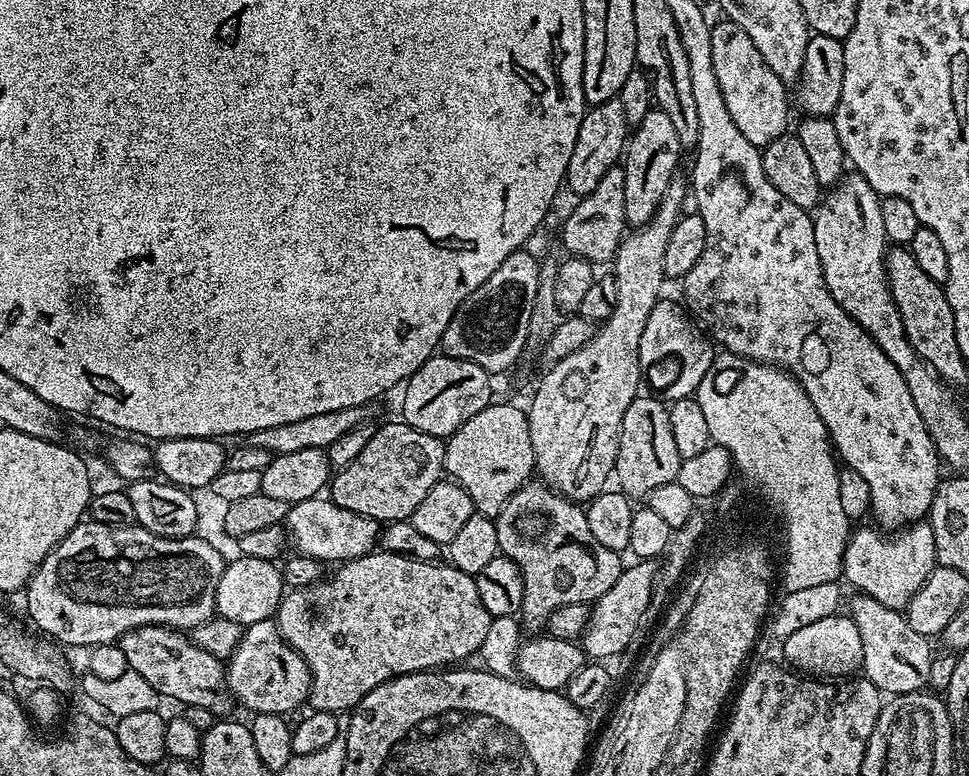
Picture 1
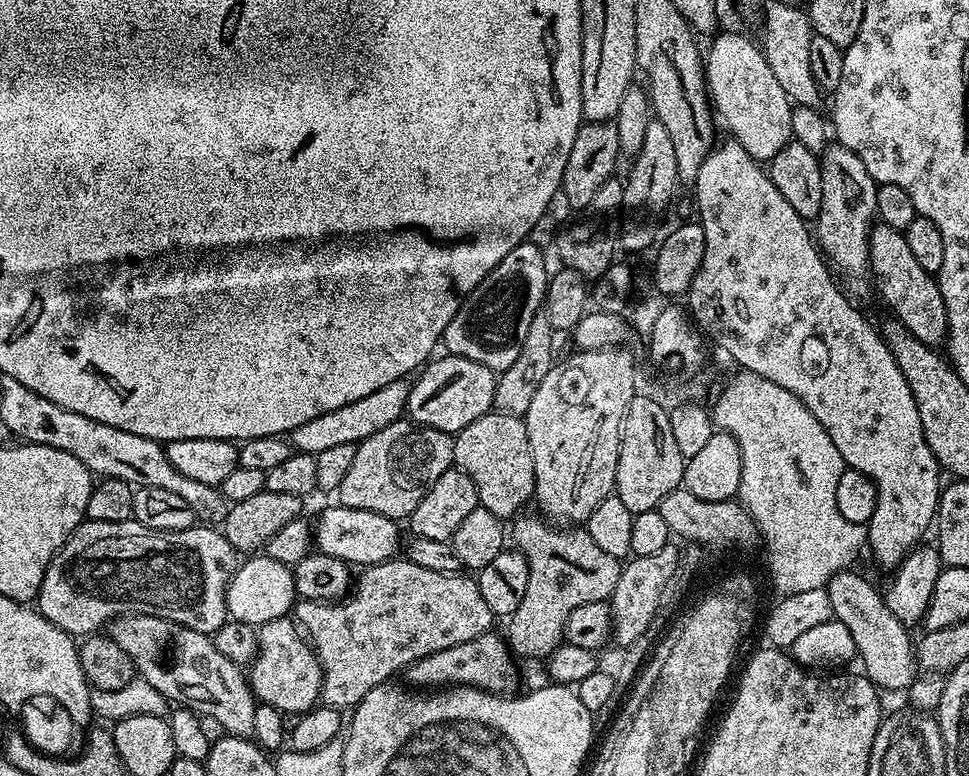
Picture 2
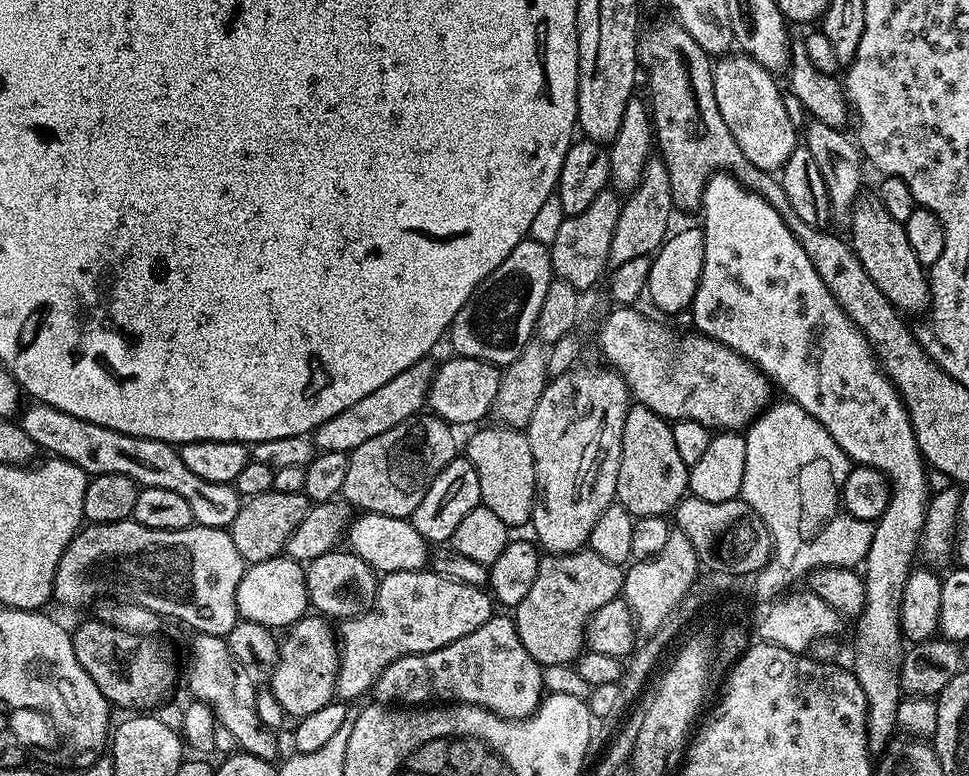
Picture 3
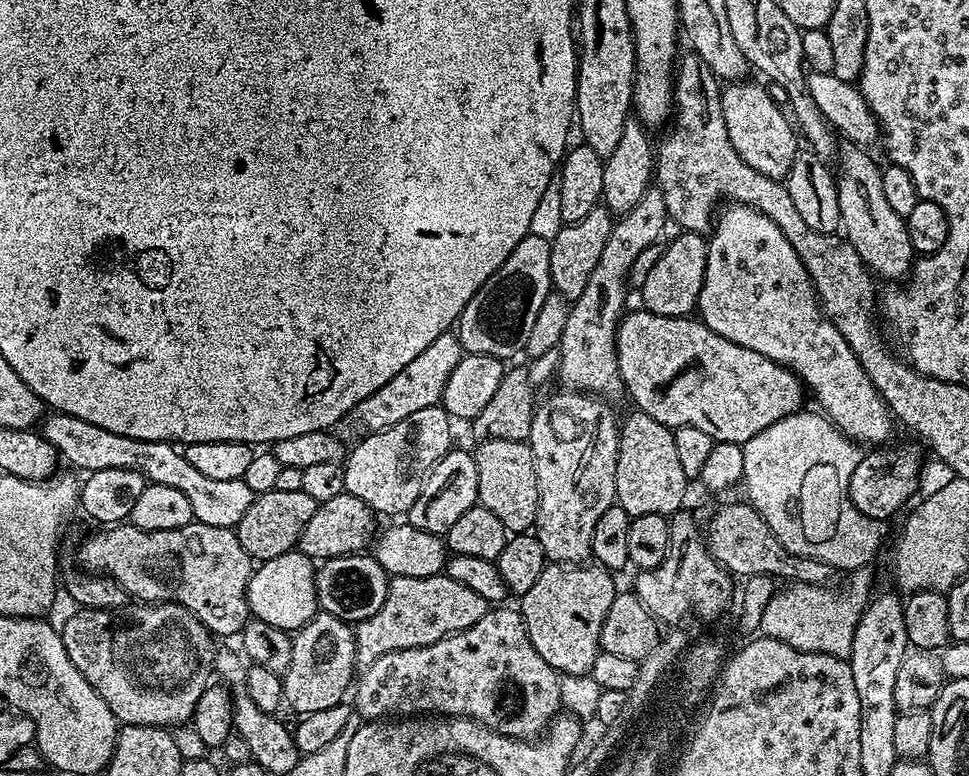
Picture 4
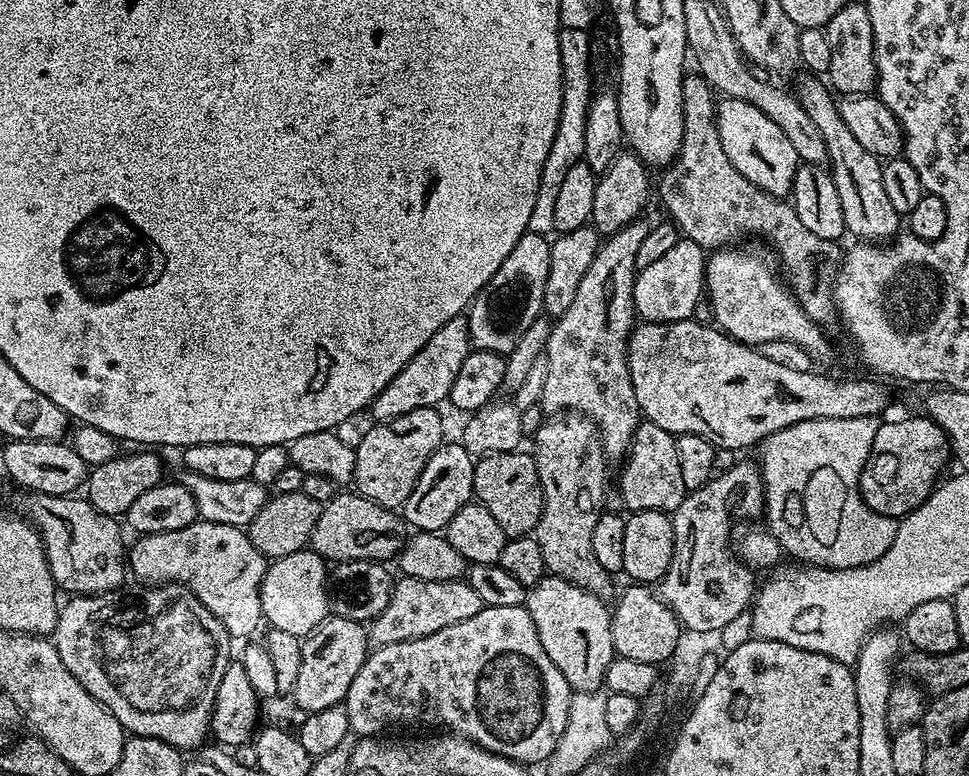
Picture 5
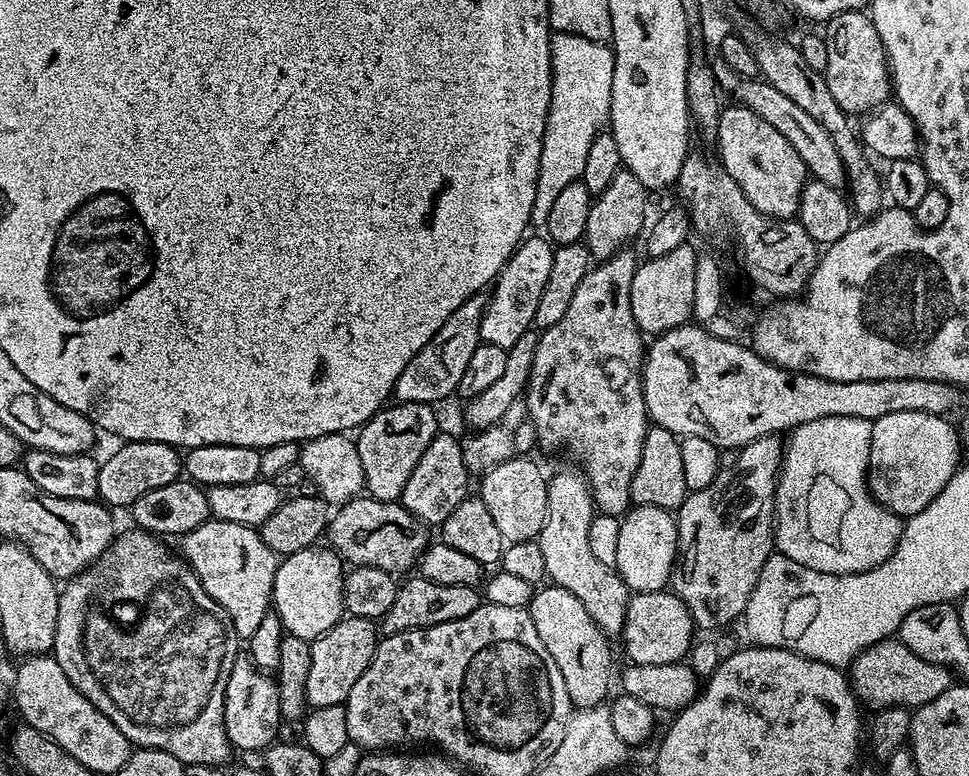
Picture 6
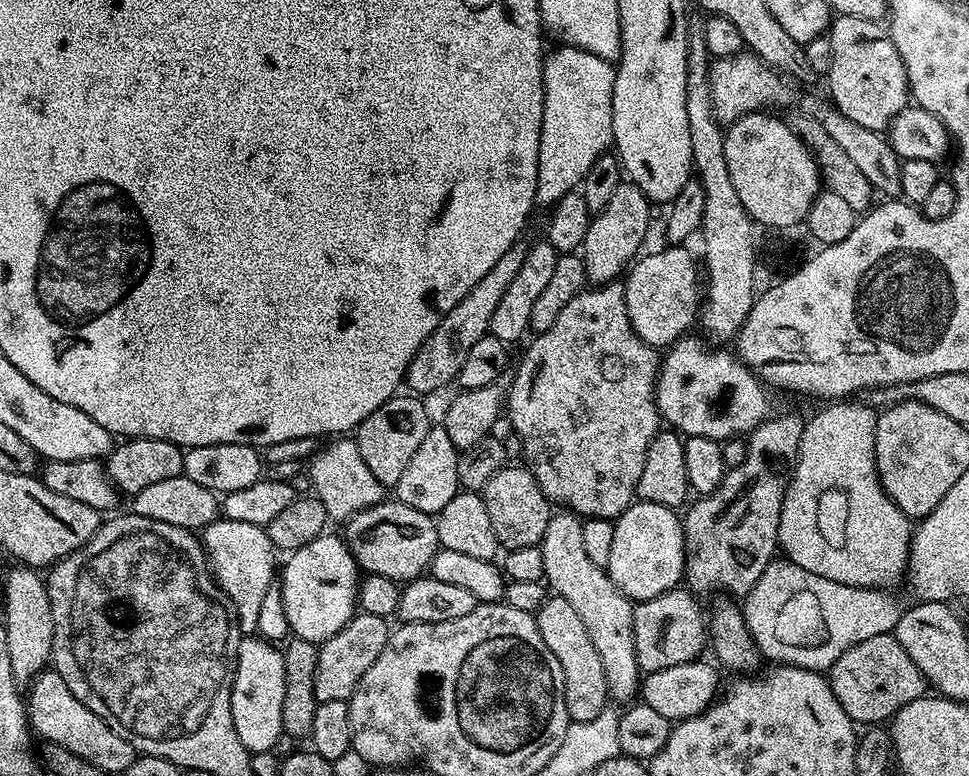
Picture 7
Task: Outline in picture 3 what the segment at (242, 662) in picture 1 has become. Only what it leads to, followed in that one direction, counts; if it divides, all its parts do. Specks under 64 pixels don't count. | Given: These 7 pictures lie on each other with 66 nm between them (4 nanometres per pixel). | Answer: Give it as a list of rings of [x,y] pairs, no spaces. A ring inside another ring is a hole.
[[[306,614],[287,629],[286,635],[280,640],[280,657],[275,662],[272,672],[270,690],[274,698],[282,706],[282,710],[289,717],[299,718],[306,714],[314,714],[314,710],[322,710],[322,706],[333,703],[336,696],[336,679],[340,669],[340,645],[337,633],[324,616],[319,614]]]

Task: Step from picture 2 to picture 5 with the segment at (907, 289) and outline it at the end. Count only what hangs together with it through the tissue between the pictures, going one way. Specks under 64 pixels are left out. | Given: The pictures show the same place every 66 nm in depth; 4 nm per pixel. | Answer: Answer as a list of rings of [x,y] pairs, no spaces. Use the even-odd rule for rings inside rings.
[[[804,70],[800,73],[794,95],[800,101],[802,110],[806,110],[810,122],[818,126],[818,134],[822,134],[822,142],[828,155],[826,164],[831,171],[834,186],[838,186],[847,235],[856,236],[852,238],[860,242],[891,241],[901,231],[902,216],[894,210],[894,205],[882,186],[884,165],[881,157],[870,154],[870,150],[863,148],[858,138],[854,138],[854,133],[846,127],[846,122],[842,122],[840,105],[833,89],[815,72]]]

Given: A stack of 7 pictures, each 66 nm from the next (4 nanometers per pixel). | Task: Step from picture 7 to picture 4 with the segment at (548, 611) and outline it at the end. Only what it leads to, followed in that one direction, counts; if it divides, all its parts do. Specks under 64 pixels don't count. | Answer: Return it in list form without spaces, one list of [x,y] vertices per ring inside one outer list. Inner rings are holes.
[[[592,566],[588,572],[588,600],[532,600],[519,601],[518,611],[528,628],[528,637],[558,674],[582,675],[591,673],[594,660],[600,656],[600,627],[614,602],[618,585],[612,581],[613,573],[607,568]]]

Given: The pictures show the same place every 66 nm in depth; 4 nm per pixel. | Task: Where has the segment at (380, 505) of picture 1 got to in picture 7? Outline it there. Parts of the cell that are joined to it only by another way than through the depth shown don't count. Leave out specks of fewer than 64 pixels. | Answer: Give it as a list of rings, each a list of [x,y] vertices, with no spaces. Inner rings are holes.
[[[397,394],[391,396],[386,403],[378,406],[370,418],[366,418],[355,429],[354,439],[362,454],[362,460],[369,466],[378,482],[385,486],[395,486],[398,478],[406,471],[406,465],[418,445],[426,439],[426,434],[434,427],[434,420],[428,417],[428,408],[421,397],[416,394]]]

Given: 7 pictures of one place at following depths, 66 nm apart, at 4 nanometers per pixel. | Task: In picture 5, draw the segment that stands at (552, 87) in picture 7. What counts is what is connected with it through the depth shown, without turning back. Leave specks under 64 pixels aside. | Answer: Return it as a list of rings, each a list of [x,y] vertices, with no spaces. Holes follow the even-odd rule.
[[[564,28],[559,34],[559,50],[562,53],[563,68],[563,104],[562,114],[559,115],[559,126],[555,132],[554,143],[550,153],[546,156],[546,163],[542,168],[542,178],[535,198],[533,213],[527,223],[529,232],[549,235],[554,230],[554,209],[558,200],[559,187],[566,178],[566,170],[570,165],[581,161],[585,146],[585,118],[588,113],[589,102],[594,95],[592,88],[592,46],[589,31],[583,28]]]

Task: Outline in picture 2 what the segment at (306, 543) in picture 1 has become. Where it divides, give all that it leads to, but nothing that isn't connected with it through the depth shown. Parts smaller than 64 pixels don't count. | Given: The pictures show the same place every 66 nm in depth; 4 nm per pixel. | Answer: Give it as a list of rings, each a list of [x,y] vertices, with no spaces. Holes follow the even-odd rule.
[[[335,507],[326,509],[317,520],[314,520],[314,544],[319,552],[344,560],[349,566],[367,566],[391,560],[399,553],[396,552],[399,548],[401,551],[401,525],[397,521],[382,514],[374,514],[370,510]]]

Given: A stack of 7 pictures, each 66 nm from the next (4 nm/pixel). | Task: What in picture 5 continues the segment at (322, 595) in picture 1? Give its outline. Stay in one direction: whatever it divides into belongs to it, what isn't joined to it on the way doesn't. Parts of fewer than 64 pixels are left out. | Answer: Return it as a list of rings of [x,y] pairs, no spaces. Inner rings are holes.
[[[401,575],[393,583],[392,593],[386,608],[382,610],[370,624],[370,640],[373,645],[389,644],[390,642],[406,642],[414,638],[422,638],[426,634],[435,634],[445,626],[454,626],[454,622],[463,622],[466,618],[474,618],[478,610],[486,605],[482,598],[478,598],[477,592],[468,585],[467,579],[461,578],[450,582],[426,582],[422,578]]]

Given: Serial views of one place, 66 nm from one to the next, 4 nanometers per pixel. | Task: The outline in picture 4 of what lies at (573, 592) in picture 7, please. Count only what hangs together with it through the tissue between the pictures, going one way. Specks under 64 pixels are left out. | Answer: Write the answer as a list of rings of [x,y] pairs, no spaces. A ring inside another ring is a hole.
[[[559,390],[544,405],[537,407],[532,414],[532,425],[527,443],[532,445],[532,461],[534,470],[538,478],[538,514],[534,525],[534,534],[538,542],[542,542],[542,550],[545,557],[551,563],[563,564],[565,566],[577,566],[585,559],[586,561],[592,555],[592,539],[594,538],[594,526],[598,526],[598,518],[606,514],[606,510],[611,504],[616,503],[616,459],[618,458],[618,446],[620,445],[620,424],[618,416],[612,413],[612,408],[599,396],[593,396],[586,392],[577,392],[575,390]]]

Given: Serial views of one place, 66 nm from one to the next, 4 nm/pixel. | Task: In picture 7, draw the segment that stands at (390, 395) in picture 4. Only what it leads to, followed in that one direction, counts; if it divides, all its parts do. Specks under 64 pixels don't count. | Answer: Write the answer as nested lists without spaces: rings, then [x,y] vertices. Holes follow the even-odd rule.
[[[520,246],[506,250],[506,254],[502,254],[502,258],[498,258],[498,262],[494,262],[490,271],[478,281],[478,286],[474,286],[474,290],[470,290],[470,294],[466,294],[466,298],[462,298],[462,302],[458,302],[458,306],[454,306],[446,318],[442,318],[434,334],[430,334],[408,367],[406,384],[412,387],[409,389],[413,393],[436,392],[459,377],[462,365],[470,355],[471,348],[478,343],[478,338],[489,335],[490,318],[494,318],[494,310],[498,310],[498,302],[502,302],[502,294],[506,294],[518,270],[522,270],[524,253],[525,249]]]

